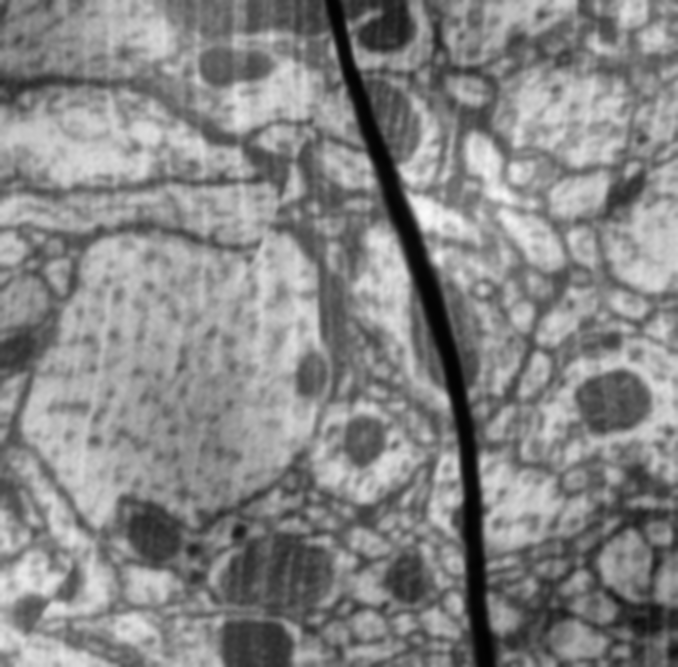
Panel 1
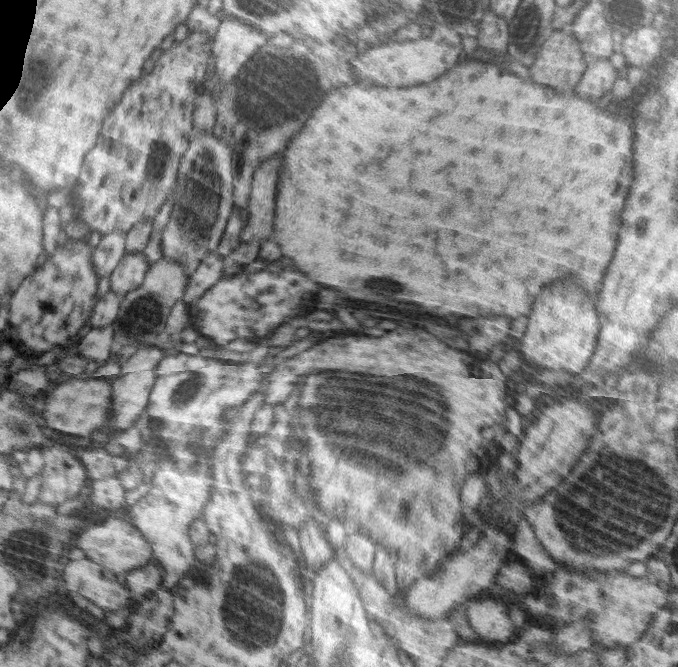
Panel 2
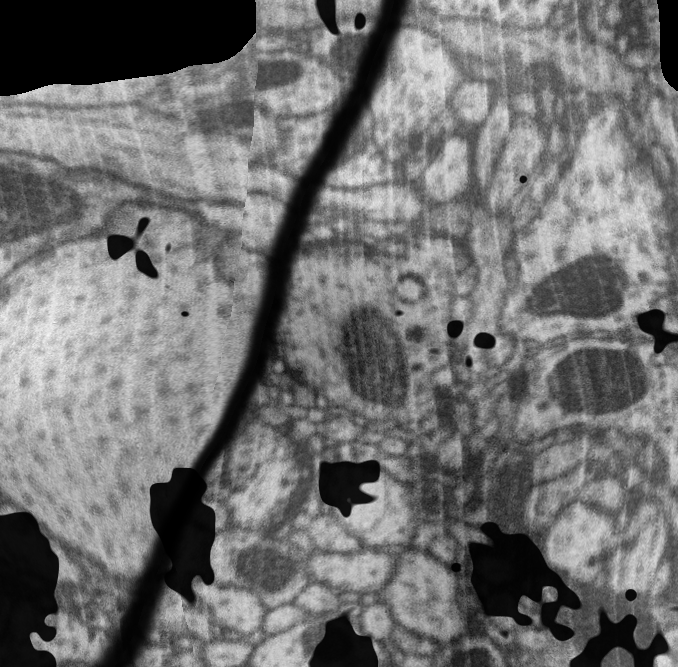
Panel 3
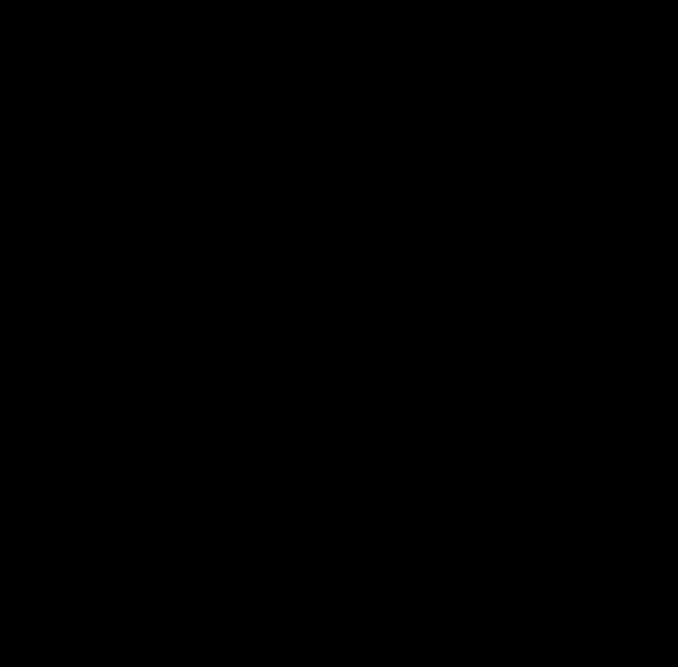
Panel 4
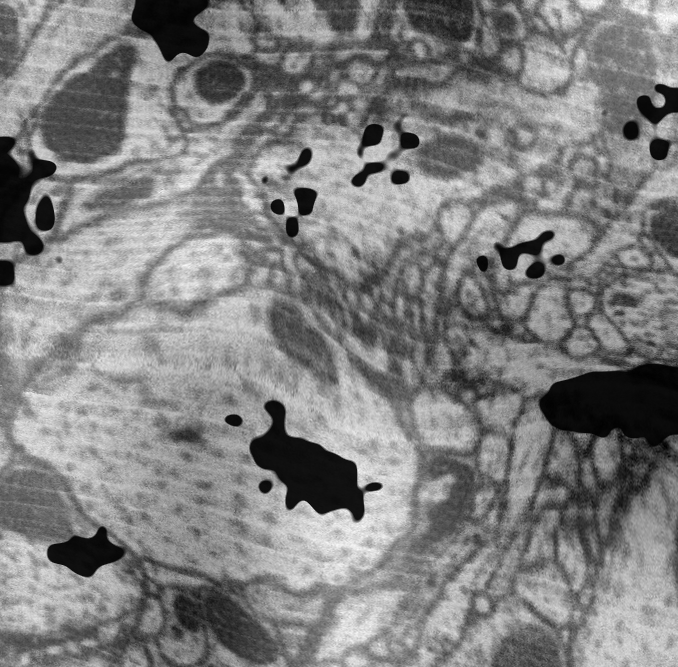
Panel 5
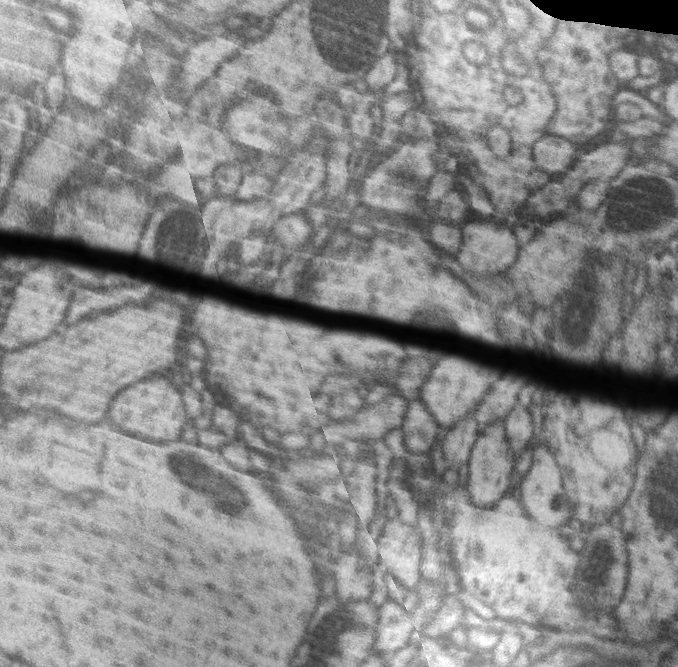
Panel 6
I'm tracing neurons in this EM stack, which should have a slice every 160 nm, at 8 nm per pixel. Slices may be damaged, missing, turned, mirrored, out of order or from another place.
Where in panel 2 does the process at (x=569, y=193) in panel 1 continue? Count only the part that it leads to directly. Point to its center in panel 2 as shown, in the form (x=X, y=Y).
(x=425, y=641)

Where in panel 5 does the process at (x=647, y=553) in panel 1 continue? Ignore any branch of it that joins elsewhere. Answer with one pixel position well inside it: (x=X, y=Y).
(x=545, y=63)

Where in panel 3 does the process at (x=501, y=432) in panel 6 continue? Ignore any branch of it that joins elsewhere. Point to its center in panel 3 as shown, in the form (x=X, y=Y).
(x=362, y=572)

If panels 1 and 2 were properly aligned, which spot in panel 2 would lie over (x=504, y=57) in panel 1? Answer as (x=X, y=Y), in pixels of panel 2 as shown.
(x=639, y=644)

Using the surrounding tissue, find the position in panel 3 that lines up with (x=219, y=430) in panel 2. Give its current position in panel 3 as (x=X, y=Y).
(x=423, y=476)

